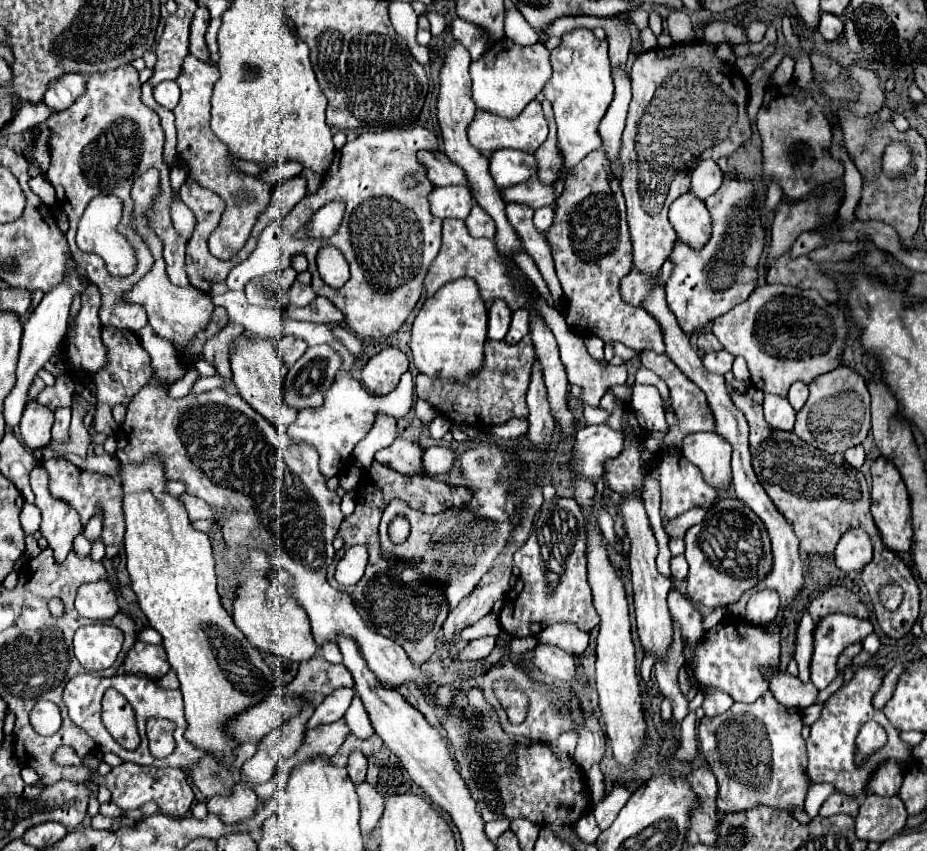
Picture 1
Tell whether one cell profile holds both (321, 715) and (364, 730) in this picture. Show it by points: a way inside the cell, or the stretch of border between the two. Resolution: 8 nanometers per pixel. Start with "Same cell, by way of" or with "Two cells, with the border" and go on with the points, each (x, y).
Two cells, with the border (345, 717), (345, 714), (347, 713), (349, 706), (351, 705), (352, 699), (354, 698), (355, 692)

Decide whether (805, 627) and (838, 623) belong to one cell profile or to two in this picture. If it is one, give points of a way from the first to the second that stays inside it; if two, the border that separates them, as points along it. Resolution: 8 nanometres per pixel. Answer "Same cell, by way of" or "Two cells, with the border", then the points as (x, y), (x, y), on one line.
Two cells, with the border (810, 681), (810, 663), (814, 648), (813, 632), (816, 623)

